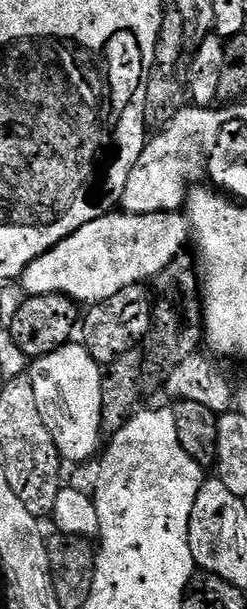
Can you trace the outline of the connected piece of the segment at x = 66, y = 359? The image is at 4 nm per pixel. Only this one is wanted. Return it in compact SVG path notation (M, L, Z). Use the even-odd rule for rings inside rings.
M72 341L65 347L59 347L53 353L42 355L30 366L29 374L33 381L33 393L37 396L37 409L41 409L41 421L45 421L60 456L66 462L68 459L71 463L83 463L86 459L93 458L95 454L98 456L101 451L99 435L104 434L101 421L101 385L104 372L101 370L100 364L96 363L86 347Z

